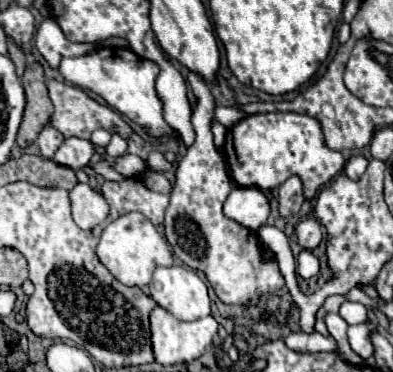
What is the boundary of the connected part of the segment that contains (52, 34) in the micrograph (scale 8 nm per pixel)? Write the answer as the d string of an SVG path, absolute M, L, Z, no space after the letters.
M46 18L38 32L36 32L36 48L44 56L50 68L58 68L60 58L64 56L82 56L86 52L92 52L96 46L94 44L72 44L68 38L62 34L60 26L52 20Z

